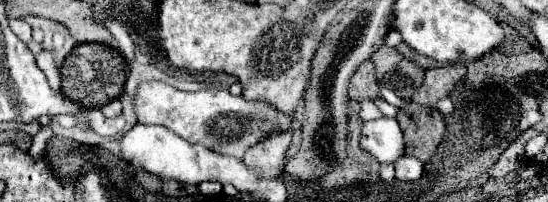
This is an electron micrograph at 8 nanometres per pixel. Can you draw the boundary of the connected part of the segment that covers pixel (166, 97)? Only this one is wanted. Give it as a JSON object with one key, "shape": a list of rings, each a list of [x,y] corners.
{"shape":[[[142,82],[134,98],[134,112],[140,124],[166,126],[180,138],[186,138],[186,142],[202,142],[202,146],[210,146],[210,150],[234,158],[244,158],[250,146],[264,142],[270,134],[294,130],[294,116],[268,106],[268,102],[250,102],[244,96],[234,96],[218,88],[182,92],[162,82]]]}

